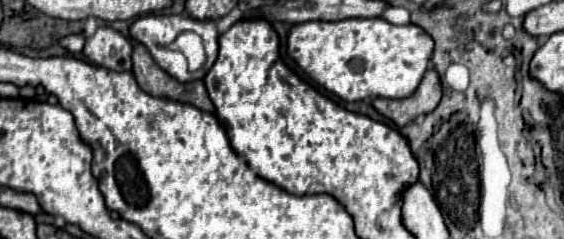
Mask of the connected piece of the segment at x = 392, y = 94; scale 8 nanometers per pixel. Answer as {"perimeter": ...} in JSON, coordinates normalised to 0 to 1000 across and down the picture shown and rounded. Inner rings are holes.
{"perimeter":[[[619,75],[601,92],[523,100],[509,159],[512,234],[569,360],[608,418],[711,418],[729,402],[768,226],[768,159],[743,109],[704,109],[679,75]]]}

